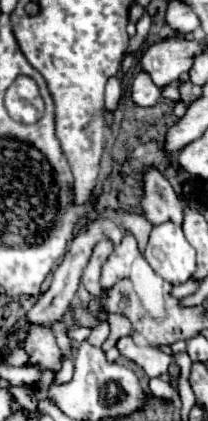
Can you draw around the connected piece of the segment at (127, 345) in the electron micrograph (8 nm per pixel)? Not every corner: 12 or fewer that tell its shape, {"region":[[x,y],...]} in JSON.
{"region":[[134,334],[118,340],[124,358],[134,360],[148,376],[166,374],[186,342],[170,346],[170,354],[152,348]]}

